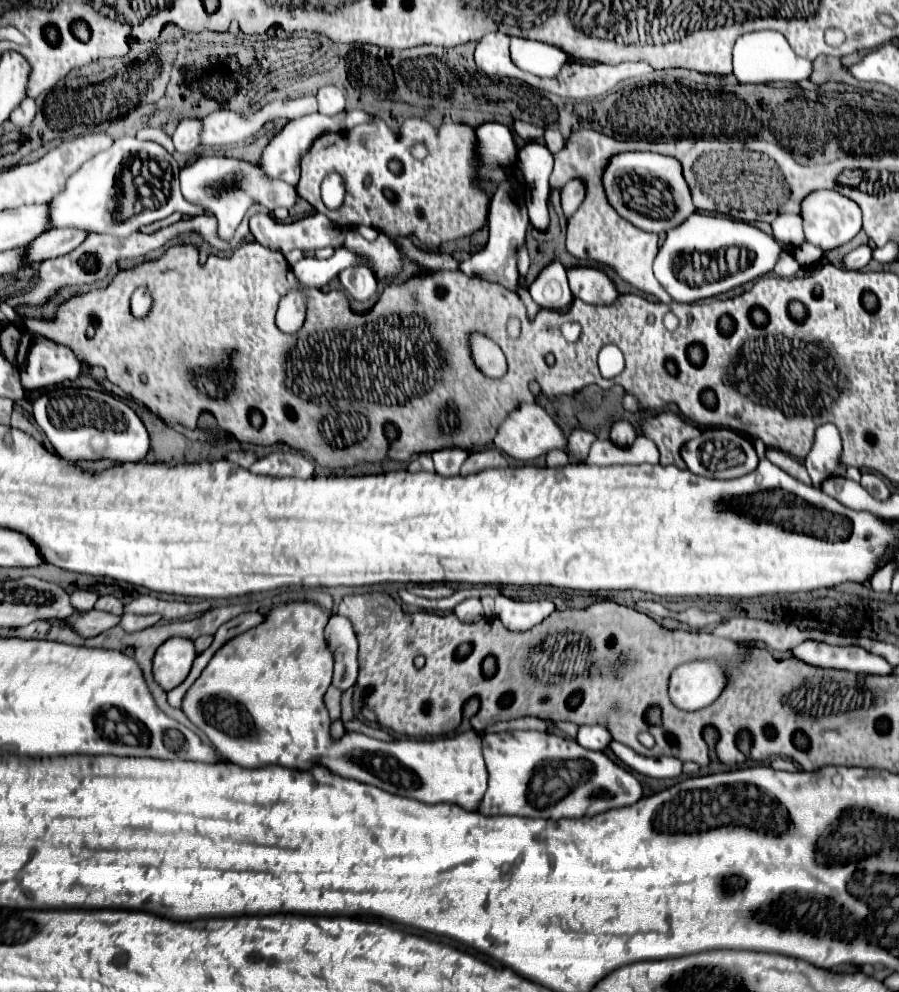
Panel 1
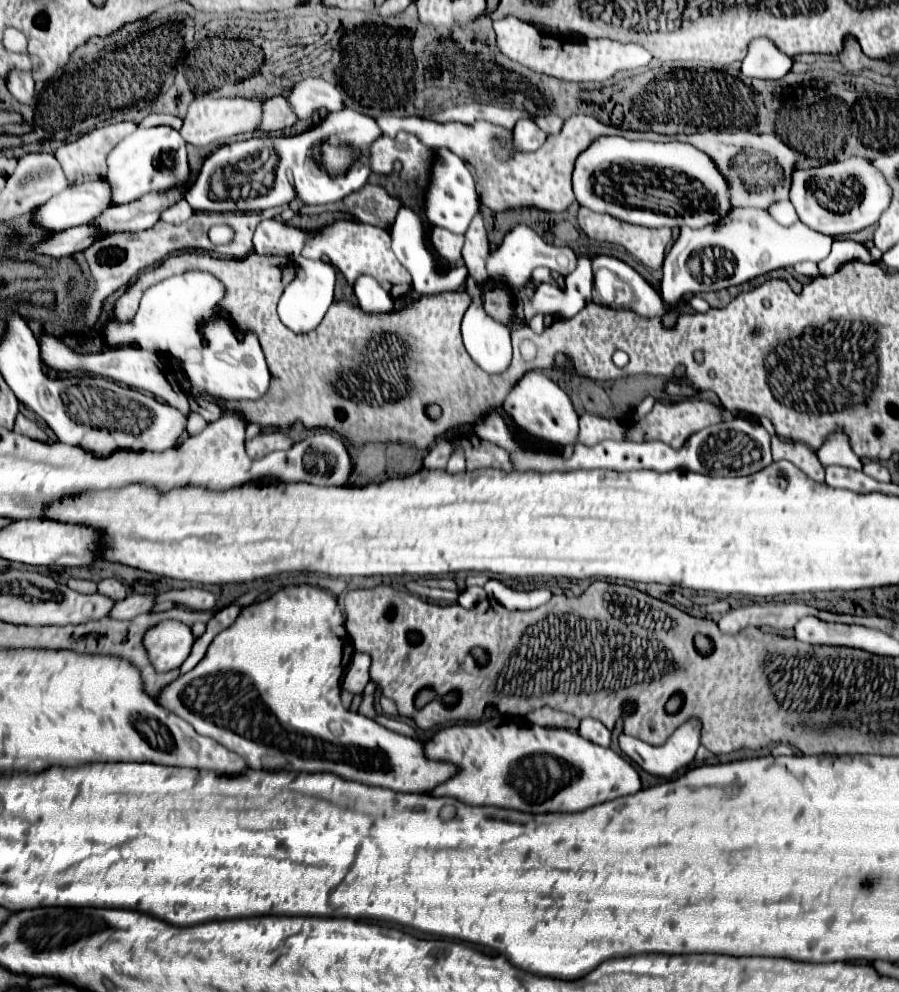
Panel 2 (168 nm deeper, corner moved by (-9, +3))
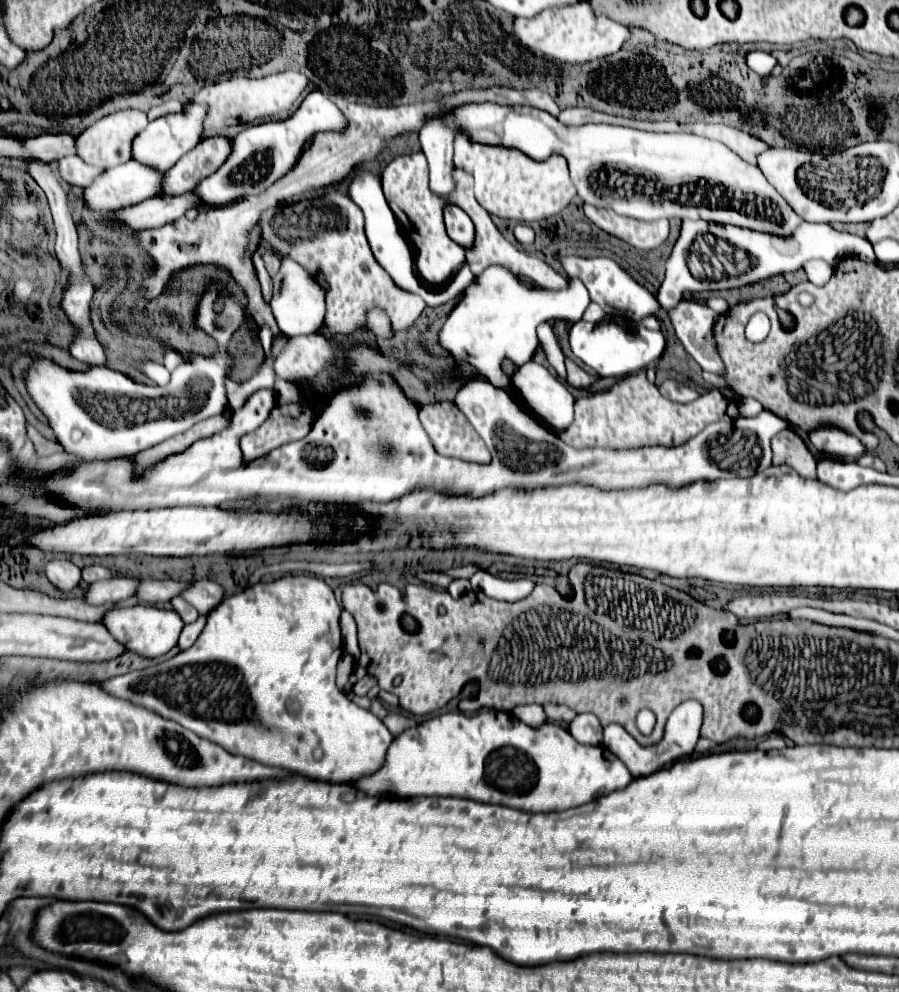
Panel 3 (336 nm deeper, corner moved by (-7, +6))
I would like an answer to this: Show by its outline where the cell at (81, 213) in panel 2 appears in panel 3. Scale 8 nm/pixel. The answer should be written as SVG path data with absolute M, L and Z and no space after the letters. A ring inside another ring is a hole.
M135 159L117 165L109 171L105 171L101 177L97 177L89 187L85 187L83 199L87 201L87 205L91 209L99 209L99 211L109 211L109 209L123 209L123 207L131 207L135 203L141 203L149 197L155 197L157 193L163 191L163 171L157 171L155 167L143 165Z

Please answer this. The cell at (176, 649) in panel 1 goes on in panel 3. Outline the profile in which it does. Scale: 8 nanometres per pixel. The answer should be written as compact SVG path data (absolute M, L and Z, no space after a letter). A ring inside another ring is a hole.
M135 605L135 607L121 607L111 609L103 615L101 625L107 627L107 631L129 651L139 653L143 657L159 657L165 655L171 647L177 645L177 637L183 629L181 617L173 609L157 609L147 605Z

